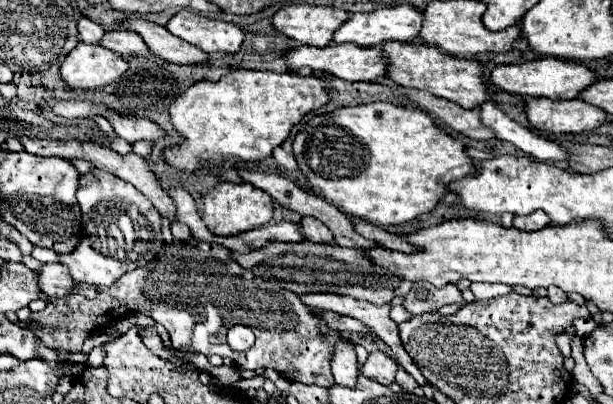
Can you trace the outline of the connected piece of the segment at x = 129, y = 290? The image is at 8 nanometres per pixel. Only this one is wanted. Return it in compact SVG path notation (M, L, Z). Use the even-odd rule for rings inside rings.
M198 239L172 241L170 245L164 245L150 265L122 275L110 287L76 285L72 297L56 299L56 305L48 303L46 309L34 313L30 321L40 323L40 331L34 333L44 341L44 345L76 353L82 349L88 333L114 323L114 317L124 317L128 311L144 313L160 323L168 331L174 349L196 351L206 357L230 357L242 369L256 371L260 367L270 367L290 381L322 387L334 385L330 353L334 353L334 345L342 335L326 327L322 317L302 305L294 293L274 289L272 283L262 281L252 271L232 261L226 247L202 243ZM236 323L254 331L256 343L250 351L238 353L228 347L226 331ZM324 331L328 333L328 339L320 341L318 333Z

